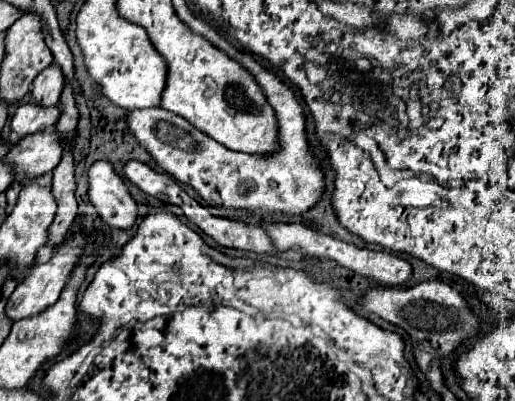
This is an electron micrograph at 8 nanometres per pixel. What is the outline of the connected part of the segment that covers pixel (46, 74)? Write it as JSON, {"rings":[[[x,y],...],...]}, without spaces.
{"rings":[[[57,64],[47,66],[41,74],[37,74],[33,82],[33,100],[41,106],[53,106],[59,102],[61,90],[65,86],[65,76]]]}

